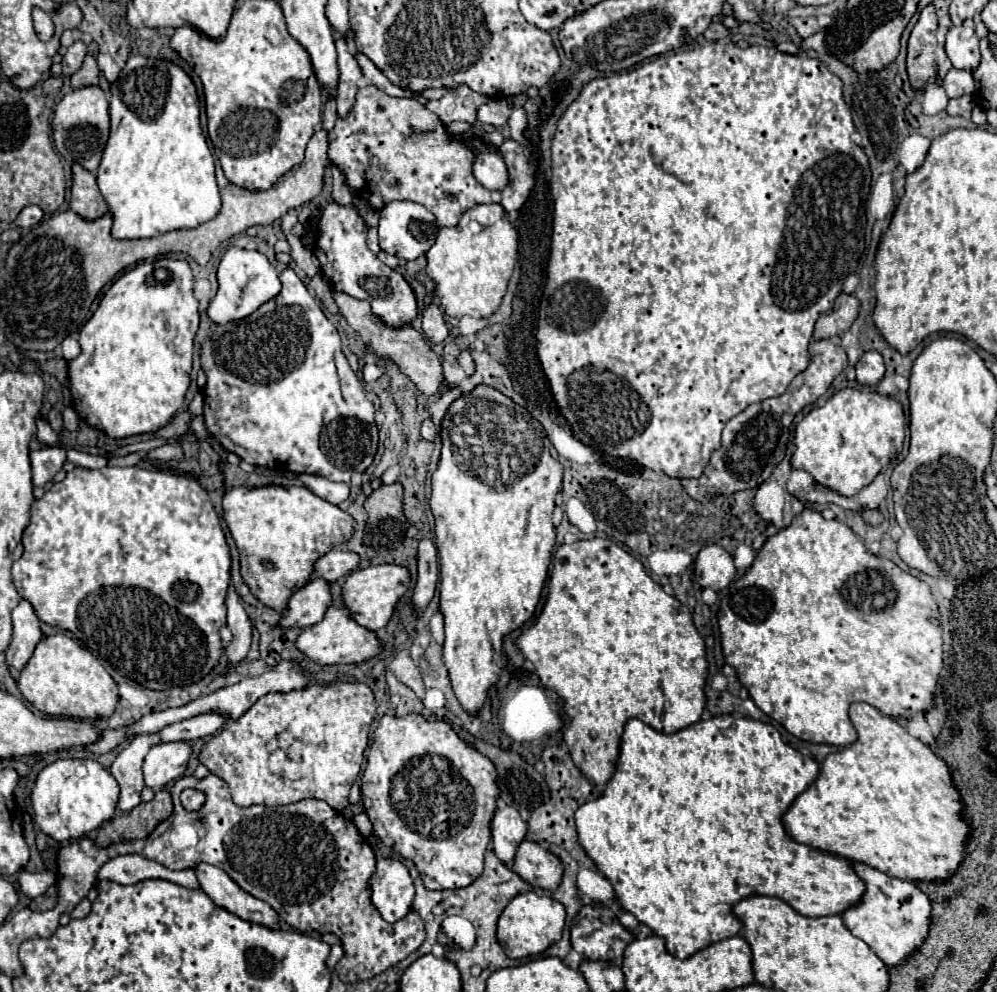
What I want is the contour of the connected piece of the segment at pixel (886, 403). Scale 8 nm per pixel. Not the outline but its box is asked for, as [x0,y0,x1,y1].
[791,387,905,497]

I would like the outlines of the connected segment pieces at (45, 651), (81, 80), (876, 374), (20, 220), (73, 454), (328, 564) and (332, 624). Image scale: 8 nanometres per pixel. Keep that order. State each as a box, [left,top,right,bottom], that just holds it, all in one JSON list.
[[17,633,119,719],[71,55,101,89],[855,351,885,387],[15,205,43,227],[67,449,108,469],[313,551,359,583],[295,607,381,665]]

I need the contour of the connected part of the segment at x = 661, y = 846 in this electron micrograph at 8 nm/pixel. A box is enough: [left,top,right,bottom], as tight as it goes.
[575,715,865,959]

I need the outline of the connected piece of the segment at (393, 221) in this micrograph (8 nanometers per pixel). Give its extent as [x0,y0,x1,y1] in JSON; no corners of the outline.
[379,201,437,261]

